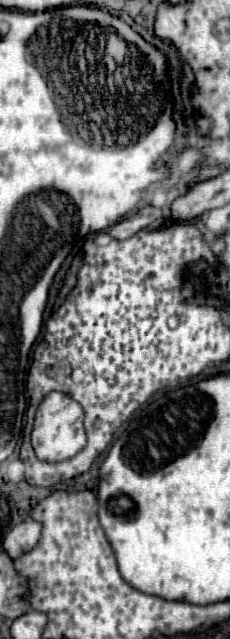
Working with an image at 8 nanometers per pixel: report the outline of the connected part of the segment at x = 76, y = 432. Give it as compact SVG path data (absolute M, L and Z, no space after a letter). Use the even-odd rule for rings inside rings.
M51 392L43 398L43 402L37 408L35 416L35 426L33 426L33 450L39 460L43 462L59 462L65 458L71 458L73 452L79 452L87 444L85 436L85 426L83 426L83 408L77 400L67 396L65 392ZM57 446L67 446L67 448L57 448Z

